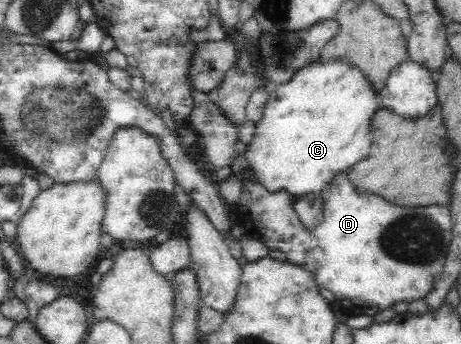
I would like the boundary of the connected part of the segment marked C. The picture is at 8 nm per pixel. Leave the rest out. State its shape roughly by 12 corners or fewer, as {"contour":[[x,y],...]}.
{"contour":[[319,60],[273,86],[247,179],[305,230],[370,151],[364,74]]}

